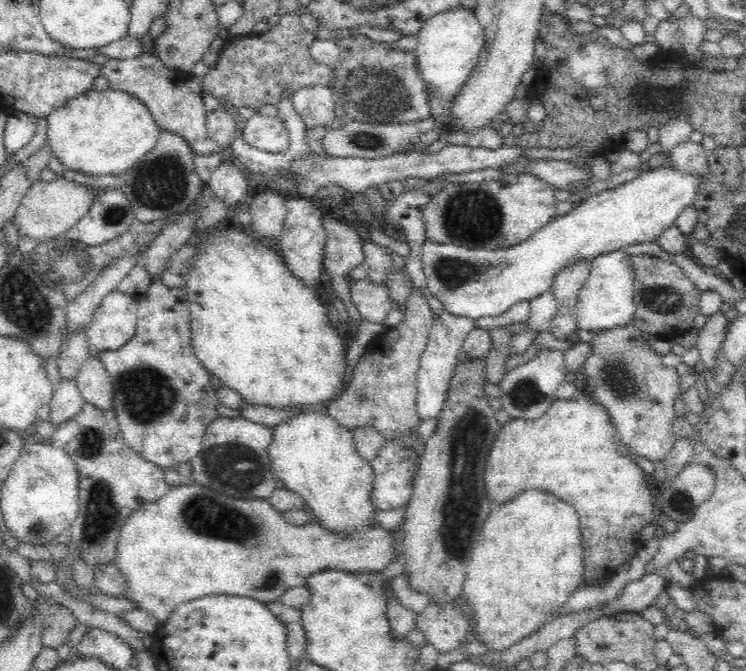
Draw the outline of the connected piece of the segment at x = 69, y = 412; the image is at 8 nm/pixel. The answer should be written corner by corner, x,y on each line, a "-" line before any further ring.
74,378
61,381
54,389
50,403
49,422
53,423
54,426
64,424
64,422
74,418
85,405

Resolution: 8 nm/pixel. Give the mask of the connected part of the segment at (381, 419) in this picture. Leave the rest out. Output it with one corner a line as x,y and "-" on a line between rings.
413,288
412,292
408,295
407,301
405,302
405,314
404,320
396,327
392,328
392,330
386,332
385,334
381,334
376,337
366,348
364,354
360,357
356,367
353,370
353,375
351,376
351,381
349,387
345,391
345,393
339,398
336,399
333,403
331,403
324,412
328,413
334,420
337,420
341,423
342,426
345,426
350,432
356,429
361,429
362,427
374,427
376,431
382,435
383,443
388,441
388,443
399,443
400,441
407,441
407,438
410,435
415,435
415,431
418,429
419,418
416,414
416,377
417,370
419,369
419,362
422,356
422,353
425,351
427,340
431,332
431,327
433,326
433,313
430,310
430,306
424,298
424,294
420,292
419,289

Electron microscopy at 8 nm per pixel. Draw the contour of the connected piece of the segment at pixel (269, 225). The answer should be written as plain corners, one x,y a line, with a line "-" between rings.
253,192
249,204
249,212
252,215
250,225
251,232
258,232
260,240
271,238
277,241
288,214
288,200
284,194
274,192

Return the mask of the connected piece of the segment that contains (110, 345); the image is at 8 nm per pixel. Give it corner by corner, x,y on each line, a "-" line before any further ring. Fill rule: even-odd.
120,291
107,294
85,327
89,346
94,352
118,350
134,335
137,328
138,303

